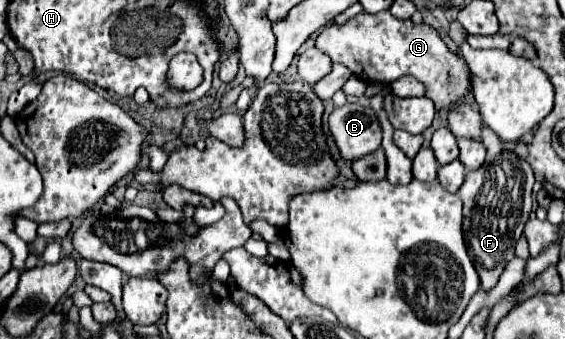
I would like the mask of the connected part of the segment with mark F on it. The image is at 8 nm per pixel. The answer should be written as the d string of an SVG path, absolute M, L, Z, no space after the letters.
M509 150L501 152L495 162L485 162L479 170L467 172L467 178L459 190L459 196L465 204L463 236L483 290L491 290L497 284L505 264L513 258L513 248L523 234L523 226L533 208L533 182L535 178L531 164Z

